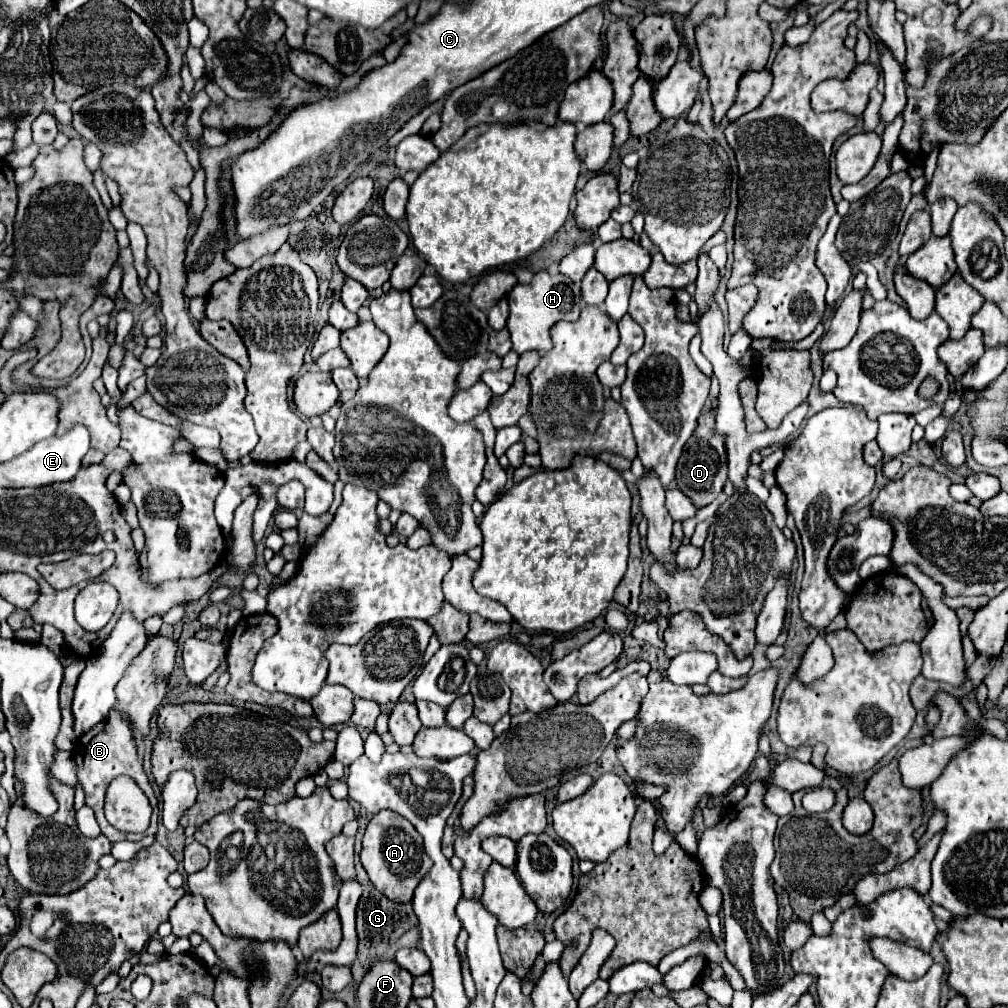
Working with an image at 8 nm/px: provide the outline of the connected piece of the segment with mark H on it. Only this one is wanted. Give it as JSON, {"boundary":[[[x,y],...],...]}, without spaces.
{"boundary":[[[539,270],[529,284],[515,284],[515,288],[509,292],[509,318],[507,318],[507,330],[511,332],[513,350],[517,354],[523,354],[527,350],[539,350],[547,352],[551,350],[553,342],[549,336],[549,328],[559,320],[577,320],[581,310],[581,288],[573,280],[567,280],[567,276],[561,276],[561,272],[547,272]]]}

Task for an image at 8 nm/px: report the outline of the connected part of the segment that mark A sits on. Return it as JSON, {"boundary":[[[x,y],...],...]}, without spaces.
{"boundary":[[[381,810],[371,818],[365,830],[361,864],[367,870],[373,886],[393,902],[411,902],[419,880],[433,866],[423,850],[423,838],[419,836],[419,832],[409,820],[391,810]]]}

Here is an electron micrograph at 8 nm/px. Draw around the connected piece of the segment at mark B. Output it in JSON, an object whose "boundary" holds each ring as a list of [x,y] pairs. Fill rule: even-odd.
{"boundary":[[[111,712],[103,722],[99,722],[95,728],[91,728],[83,738],[79,738],[75,742],[75,748],[73,748],[73,760],[77,762],[79,766],[79,782],[85,790],[85,802],[87,806],[91,806],[95,810],[95,816],[97,816],[97,822],[101,828],[101,832],[109,838],[109,842],[121,842],[121,840],[131,840],[131,842],[139,842],[147,836],[153,836],[156,834],[159,822],[159,808],[158,800],[153,794],[153,788],[149,784],[149,778],[143,770],[143,760],[139,760],[139,750],[133,742],[133,732],[131,728],[123,722],[123,718],[119,716],[119,712]],[[121,774],[127,774],[131,778],[135,778],[135,782],[141,786],[141,790],[147,794],[151,806],[153,806],[153,818],[151,818],[151,826],[147,828],[145,834],[127,834],[127,832],[119,832],[117,828],[113,828],[109,822],[107,822],[104,815],[104,799],[105,790],[109,786],[109,782]]]}

